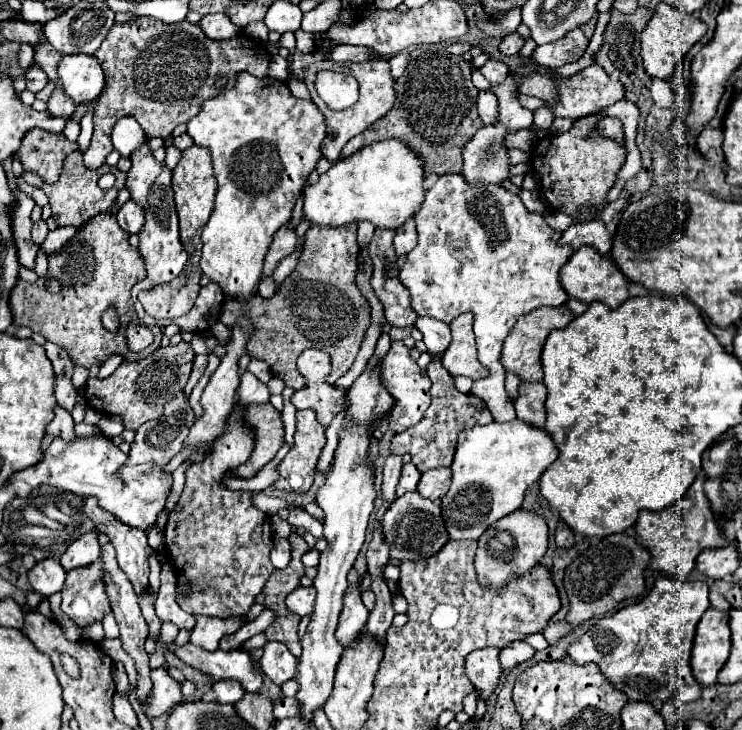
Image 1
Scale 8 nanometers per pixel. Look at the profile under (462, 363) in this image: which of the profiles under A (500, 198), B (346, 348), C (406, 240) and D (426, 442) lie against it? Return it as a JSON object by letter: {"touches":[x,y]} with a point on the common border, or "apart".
{"A":{"touches":[475,342]},"B":"apart","C":"apart","D":{"touches":[445,367]}}

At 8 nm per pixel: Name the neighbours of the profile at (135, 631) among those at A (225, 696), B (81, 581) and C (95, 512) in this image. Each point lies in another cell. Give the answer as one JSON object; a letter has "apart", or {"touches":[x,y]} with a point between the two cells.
{"A":"apart","B":{"touches":[104,583]},"C":{"touches":[123,570]}}

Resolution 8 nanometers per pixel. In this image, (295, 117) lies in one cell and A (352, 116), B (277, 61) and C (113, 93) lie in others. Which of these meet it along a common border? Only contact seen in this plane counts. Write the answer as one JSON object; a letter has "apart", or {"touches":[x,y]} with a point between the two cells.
{"A":{"touches":[324,121]},"B":{"touches":[275,79]},"C":{"touches":[201,105]}}

